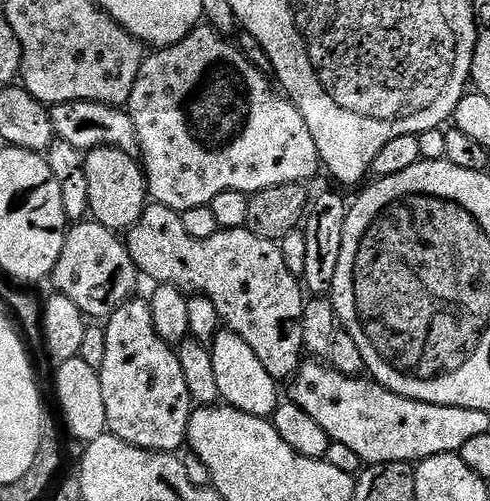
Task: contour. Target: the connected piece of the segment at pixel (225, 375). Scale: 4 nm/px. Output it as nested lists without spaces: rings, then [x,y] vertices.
[[[222,330],[210,345],[212,351],[212,380],[220,391],[225,405],[237,408],[251,416],[271,418],[276,413],[277,406],[282,402],[278,389],[278,381],[266,374],[266,366],[258,362],[258,354],[250,350],[250,345],[238,334]]]

